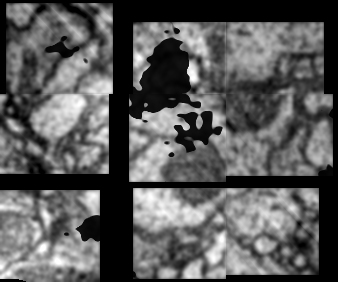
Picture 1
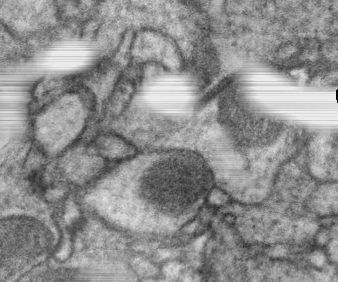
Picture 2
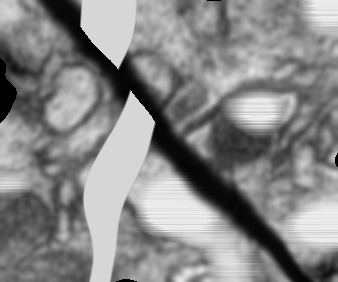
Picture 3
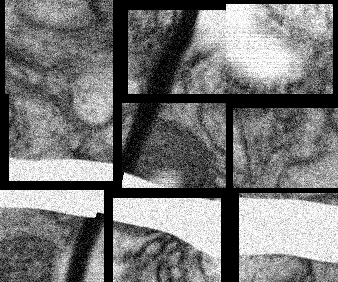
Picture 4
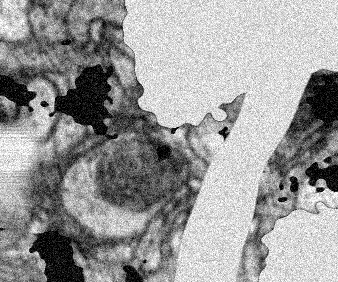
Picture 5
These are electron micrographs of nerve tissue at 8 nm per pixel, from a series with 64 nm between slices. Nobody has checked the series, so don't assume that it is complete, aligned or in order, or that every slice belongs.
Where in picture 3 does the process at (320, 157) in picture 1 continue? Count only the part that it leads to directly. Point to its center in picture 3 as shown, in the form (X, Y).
(304, 177)

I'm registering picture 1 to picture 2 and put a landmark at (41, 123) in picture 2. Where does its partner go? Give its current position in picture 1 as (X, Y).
(32, 123)

